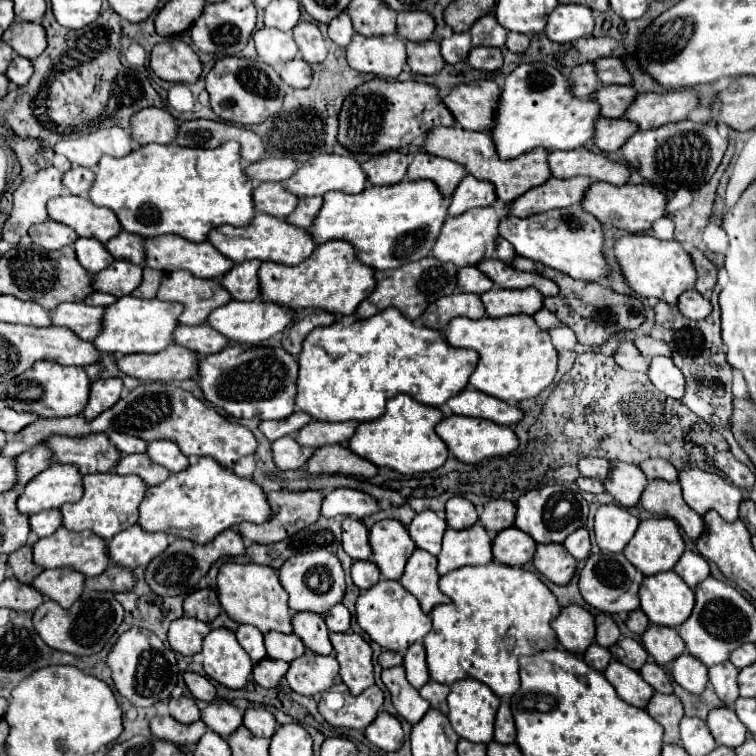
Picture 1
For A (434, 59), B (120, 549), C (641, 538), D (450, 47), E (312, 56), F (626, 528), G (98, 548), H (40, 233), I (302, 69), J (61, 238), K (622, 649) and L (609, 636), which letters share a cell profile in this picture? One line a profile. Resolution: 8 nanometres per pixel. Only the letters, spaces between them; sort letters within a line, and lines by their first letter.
A
B
C
D
E
F
G
H J
I
K
L

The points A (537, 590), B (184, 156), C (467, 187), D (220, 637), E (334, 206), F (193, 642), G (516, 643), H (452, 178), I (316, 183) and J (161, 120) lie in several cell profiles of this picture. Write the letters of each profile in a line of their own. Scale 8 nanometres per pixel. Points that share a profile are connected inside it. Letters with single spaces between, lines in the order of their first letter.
A G
B
C
D
E
F
H
I
J

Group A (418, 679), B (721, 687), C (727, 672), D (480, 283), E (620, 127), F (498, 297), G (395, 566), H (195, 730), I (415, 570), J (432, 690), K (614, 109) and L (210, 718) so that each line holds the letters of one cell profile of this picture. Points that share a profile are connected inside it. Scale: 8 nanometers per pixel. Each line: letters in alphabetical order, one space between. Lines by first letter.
A
B C
D
E
F
G
H
I
J
K
L

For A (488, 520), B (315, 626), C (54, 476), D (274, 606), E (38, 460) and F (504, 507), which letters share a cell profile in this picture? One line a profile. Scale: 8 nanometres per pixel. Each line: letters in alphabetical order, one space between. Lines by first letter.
A F
B
C
D
E

